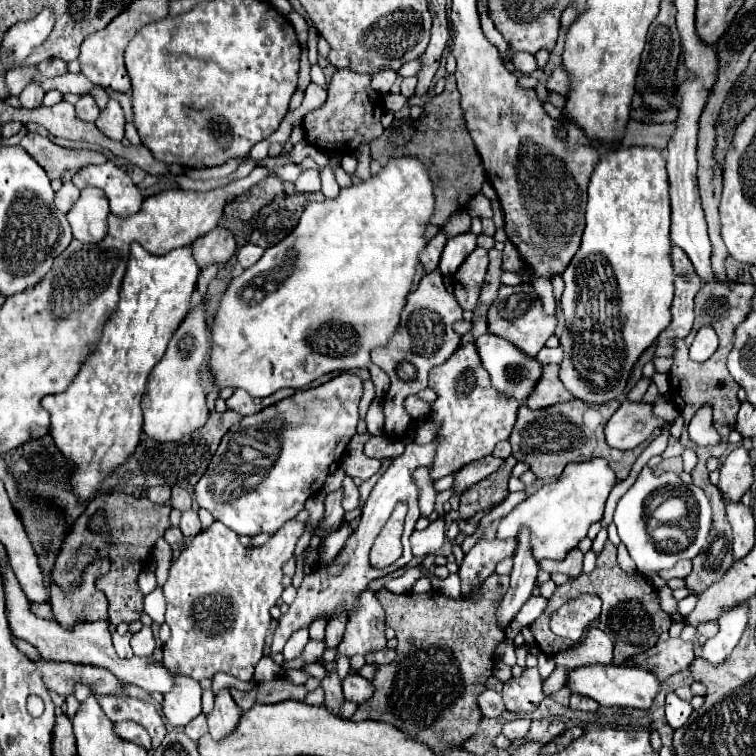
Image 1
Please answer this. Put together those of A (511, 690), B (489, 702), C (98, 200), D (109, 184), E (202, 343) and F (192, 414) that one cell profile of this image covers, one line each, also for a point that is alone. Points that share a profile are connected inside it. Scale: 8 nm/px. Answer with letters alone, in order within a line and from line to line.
A
B
C
D
E F

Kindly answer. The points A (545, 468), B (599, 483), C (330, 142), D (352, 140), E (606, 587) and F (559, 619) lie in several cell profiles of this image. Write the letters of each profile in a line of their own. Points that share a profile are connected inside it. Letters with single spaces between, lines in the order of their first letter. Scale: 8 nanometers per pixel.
A
B
C D
E
F

